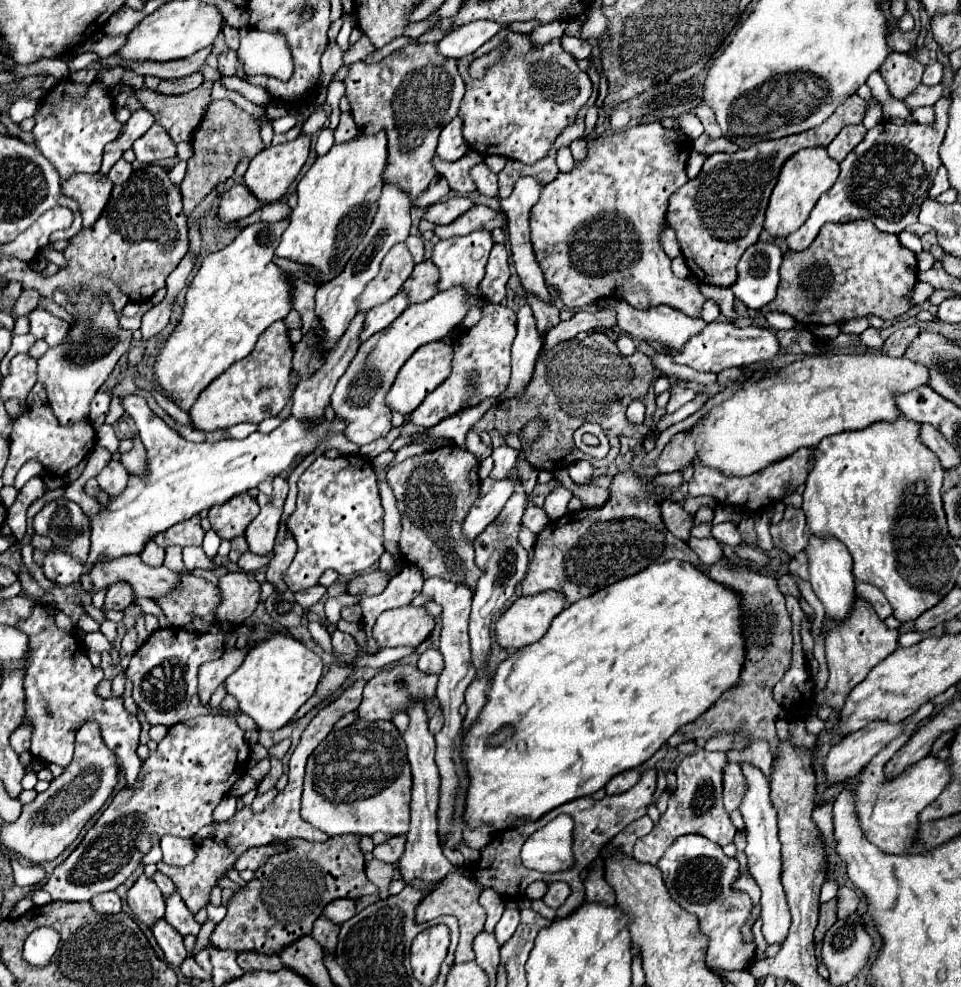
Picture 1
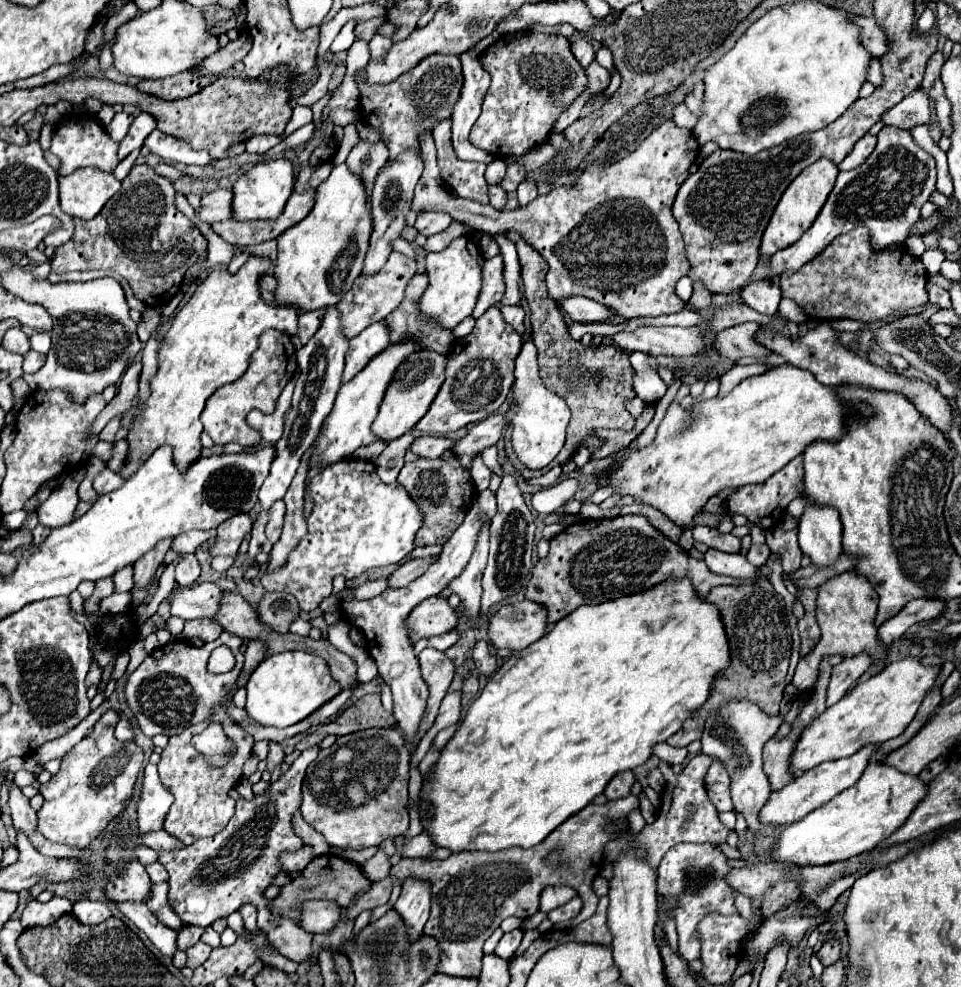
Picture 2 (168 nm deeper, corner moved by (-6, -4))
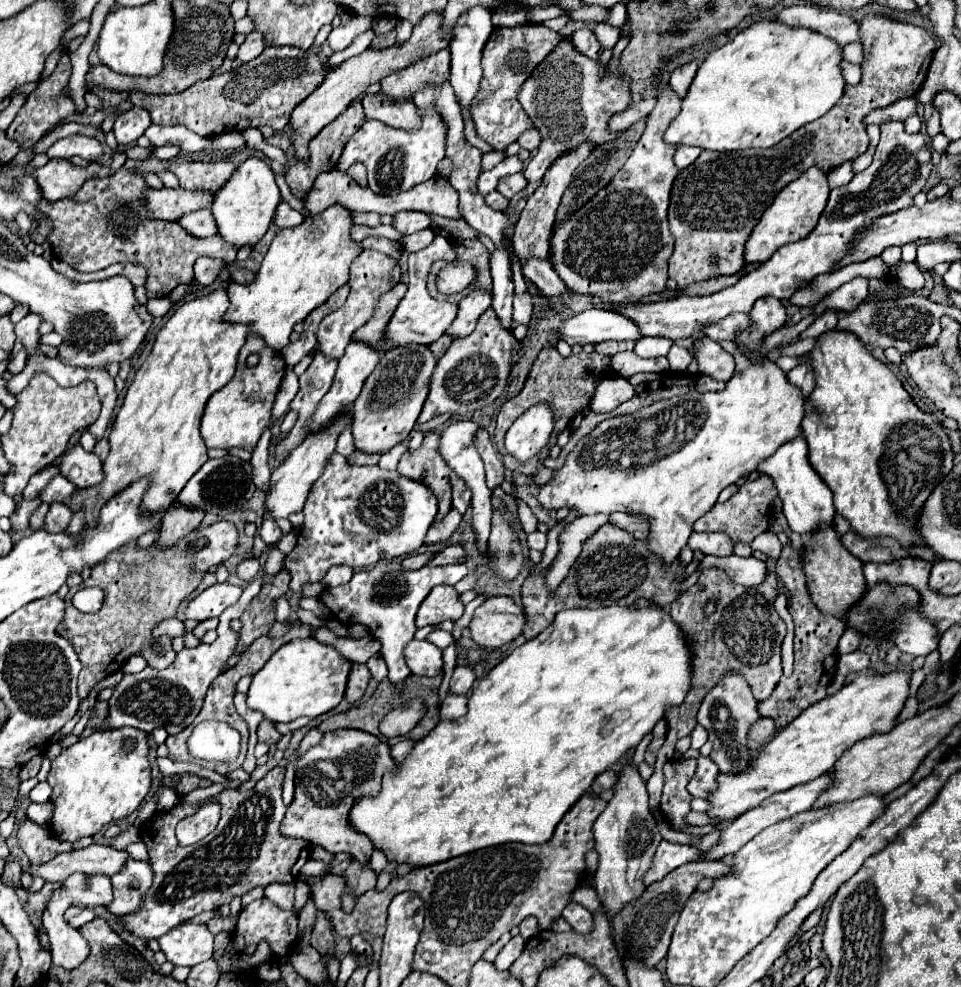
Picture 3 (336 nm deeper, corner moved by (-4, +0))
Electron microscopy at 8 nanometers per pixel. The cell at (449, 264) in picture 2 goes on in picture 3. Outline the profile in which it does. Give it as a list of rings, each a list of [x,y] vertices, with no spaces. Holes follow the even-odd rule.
[[[435,236],[435,240],[427,248],[409,254],[409,260],[407,260],[407,266],[409,266],[407,268],[407,272],[409,272],[407,294],[401,298],[397,310],[393,312],[393,316],[391,316],[391,320],[389,320],[385,332],[383,332],[383,342],[379,342],[379,344],[373,346],[375,350],[385,352],[389,348],[397,348],[397,346],[405,346],[405,344],[429,346],[435,340],[439,340],[441,334],[449,328],[449,324],[457,316],[457,306],[431,298],[429,292],[427,292],[427,286],[425,286],[431,264],[435,260],[445,260],[445,258],[455,258],[455,252],[453,252],[453,244],[447,238],[443,238],[443,236]]]

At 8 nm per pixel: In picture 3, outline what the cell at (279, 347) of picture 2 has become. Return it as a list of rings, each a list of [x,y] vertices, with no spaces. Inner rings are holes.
[[[249,336],[239,352],[235,376],[221,392],[215,392],[207,402],[201,420],[201,434],[205,438],[207,448],[245,448],[253,452],[261,434],[273,426],[271,408],[283,376],[285,376],[285,364],[281,360],[281,354],[265,346],[263,340]],[[253,352],[259,354],[259,364],[249,368],[245,364],[245,358]]]

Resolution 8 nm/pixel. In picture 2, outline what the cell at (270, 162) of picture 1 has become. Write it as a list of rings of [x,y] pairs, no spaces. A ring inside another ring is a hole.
[[[287,158],[279,160],[267,160],[251,170],[247,170],[233,186],[233,218],[235,220],[271,220],[277,218],[289,196],[293,194],[293,182],[295,182],[295,166]]]

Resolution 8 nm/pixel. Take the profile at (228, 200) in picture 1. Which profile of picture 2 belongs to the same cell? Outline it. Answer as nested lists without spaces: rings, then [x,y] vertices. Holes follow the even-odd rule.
[[[215,190],[201,198],[199,218],[203,222],[221,222],[233,218],[233,192],[231,190]]]

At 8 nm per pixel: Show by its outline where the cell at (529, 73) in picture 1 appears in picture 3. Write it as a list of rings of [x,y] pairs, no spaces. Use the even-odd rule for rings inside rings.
[[[523,24],[513,28],[495,28],[491,38],[483,48],[481,68],[483,78],[479,84],[479,92],[471,104],[471,116],[475,120],[475,128],[481,140],[485,140],[495,150],[505,150],[511,142],[519,138],[521,132],[533,128],[529,116],[521,112],[521,104],[517,104],[517,92],[533,72],[533,68],[561,42],[561,36],[543,24]]]

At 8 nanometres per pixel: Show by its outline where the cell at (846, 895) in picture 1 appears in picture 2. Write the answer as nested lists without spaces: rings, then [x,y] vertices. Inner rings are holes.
[[[835,936],[835,938],[831,938],[829,942],[825,942],[821,946],[816,955],[825,967],[839,960],[839,956],[841,956],[841,944],[843,944],[843,940],[839,936]]]

